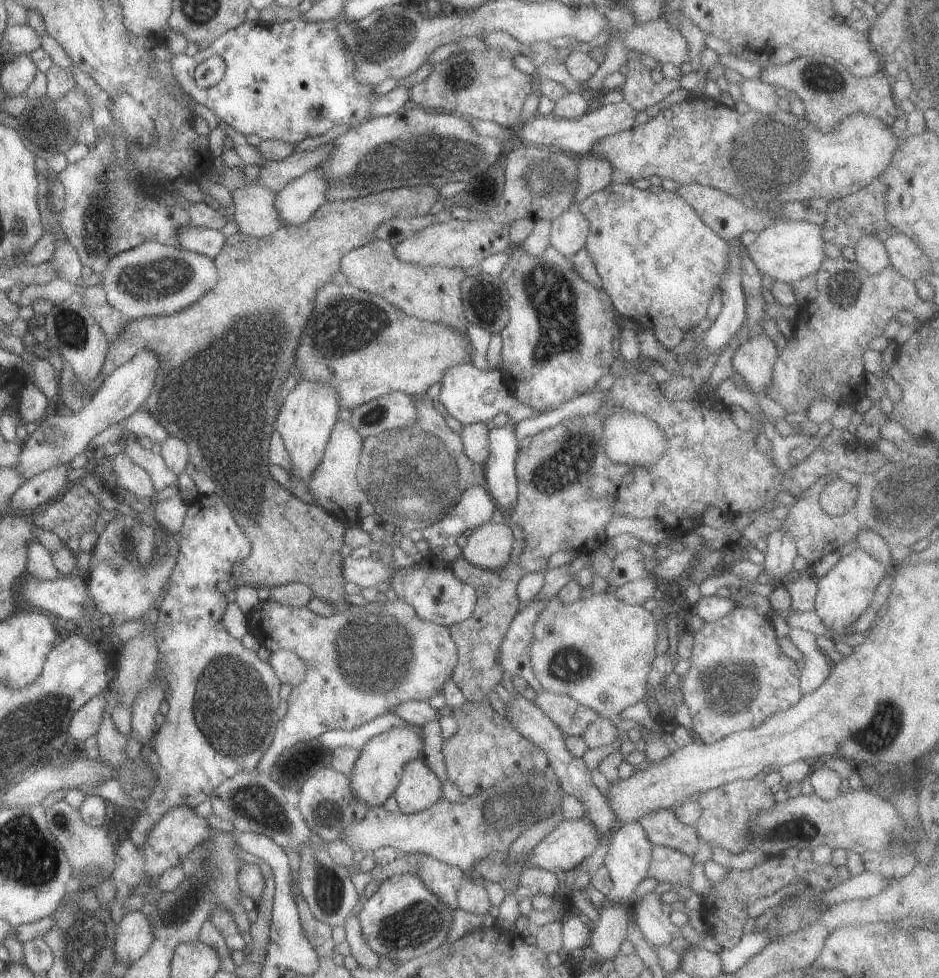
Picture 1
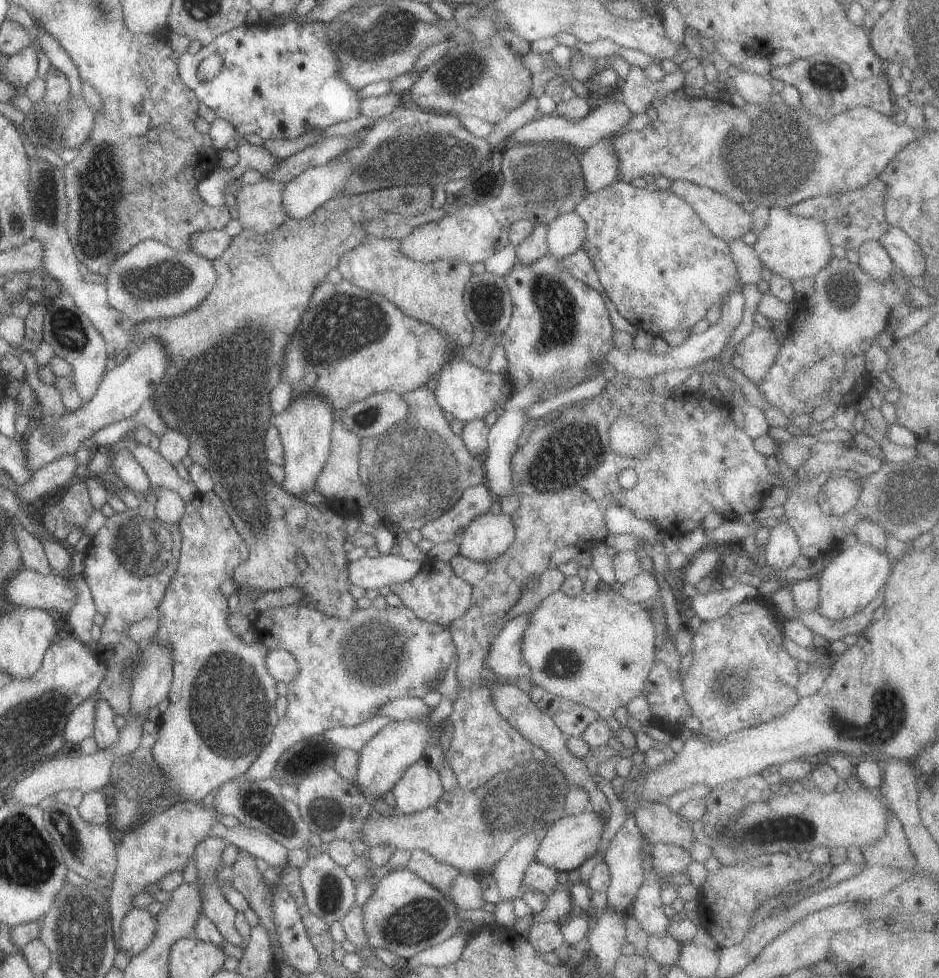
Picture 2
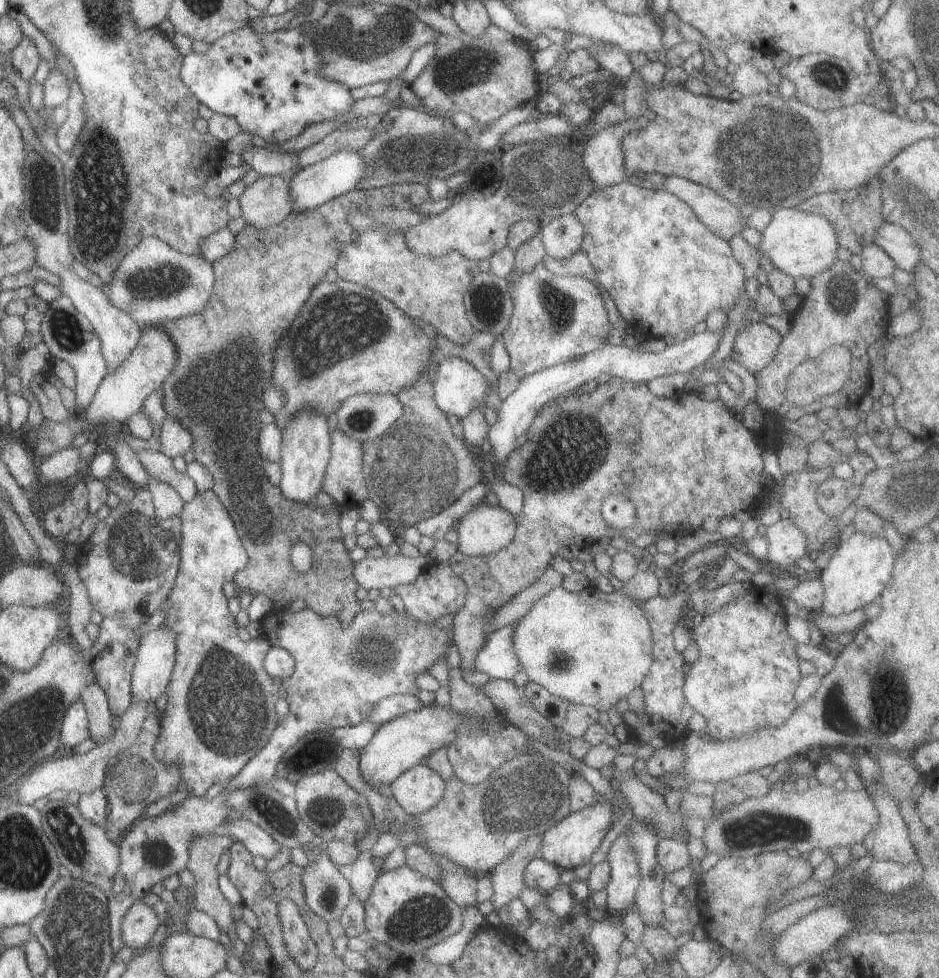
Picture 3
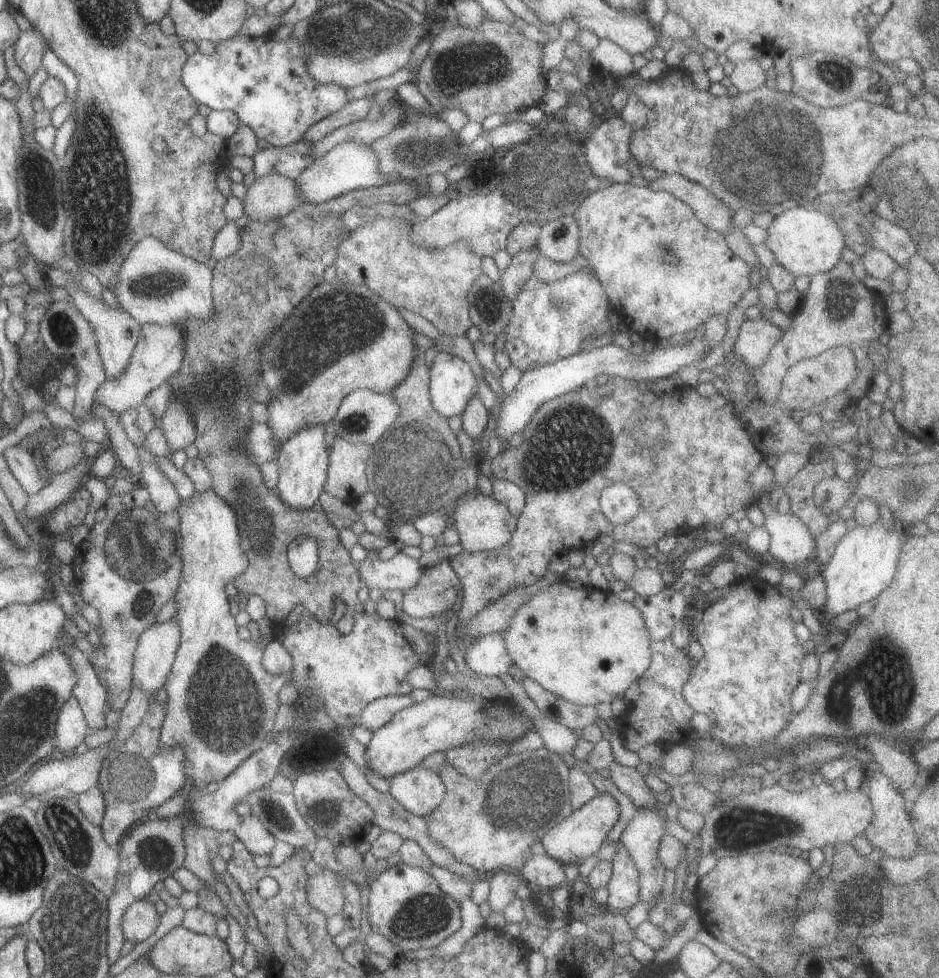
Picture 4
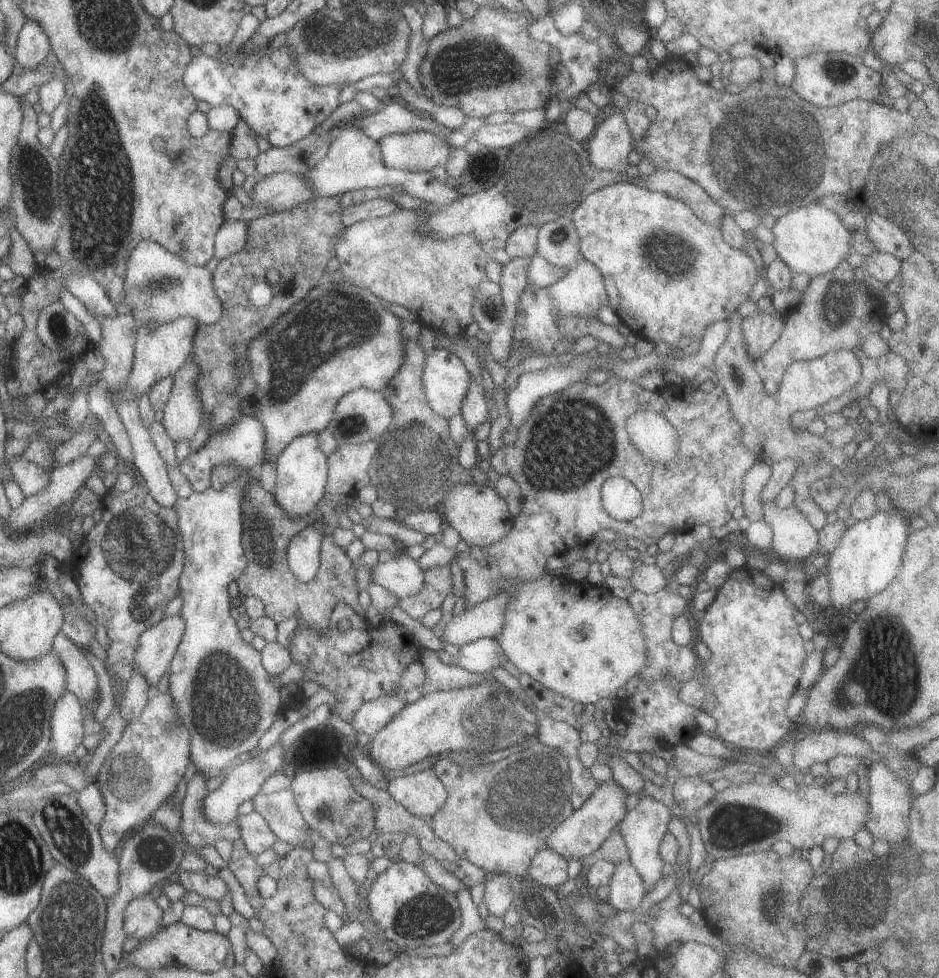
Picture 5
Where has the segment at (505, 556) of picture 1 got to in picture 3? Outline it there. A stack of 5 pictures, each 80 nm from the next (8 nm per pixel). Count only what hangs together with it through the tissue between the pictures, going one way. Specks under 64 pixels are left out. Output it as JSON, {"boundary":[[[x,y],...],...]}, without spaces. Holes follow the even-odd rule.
{"boundary":[[[481,502],[455,524],[457,551],[468,557],[490,555],[507,546],[514,535],[515,516]]]}

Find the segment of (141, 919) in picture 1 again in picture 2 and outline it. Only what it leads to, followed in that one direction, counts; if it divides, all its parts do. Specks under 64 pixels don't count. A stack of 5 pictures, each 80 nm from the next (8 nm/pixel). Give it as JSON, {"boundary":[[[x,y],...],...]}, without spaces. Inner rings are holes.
{"boundary":[[[131,907],[121,919],[117,950],[138,955],[153,938],[156,922],[146,909]]]}

